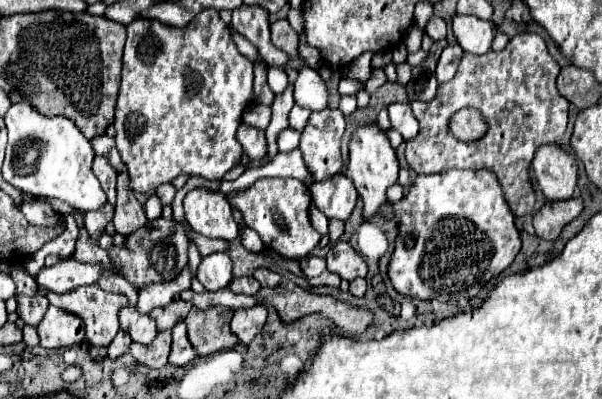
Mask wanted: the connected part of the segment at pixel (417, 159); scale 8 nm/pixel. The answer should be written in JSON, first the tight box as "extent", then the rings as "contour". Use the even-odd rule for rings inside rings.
{"extent":[406,33,568,217],"contour":[[[522,33],[510,39],[510,43],[502,51],[488,51],[486,55],[472,55],[464,53],[460,67],[456,75],[438,87],[438,93],[432,101],[412,101],[412,113],[420,121],[420,133],[416,139],[406,143],[406,161],[418,175],[432,175],[440,173],[444,169],[488,169],[494,171],[500,189],[504,193],[504,199],[514,213],[514,217],[524,217],[532,213],[532,195],[534,189],[530,185],[528,167],[534,159],[534,153],[538,145],[546,143],[558,143],[566,131],[568,123],[568,101],[556,91],[556,77],[558,77],[558,63],[548,55],[546,43],[540,35],[534,33]],[[460,109],[476,109],[486,119],[486,135],[482,135],[478,141],[460,141],[450,131],[450,119]]]}

